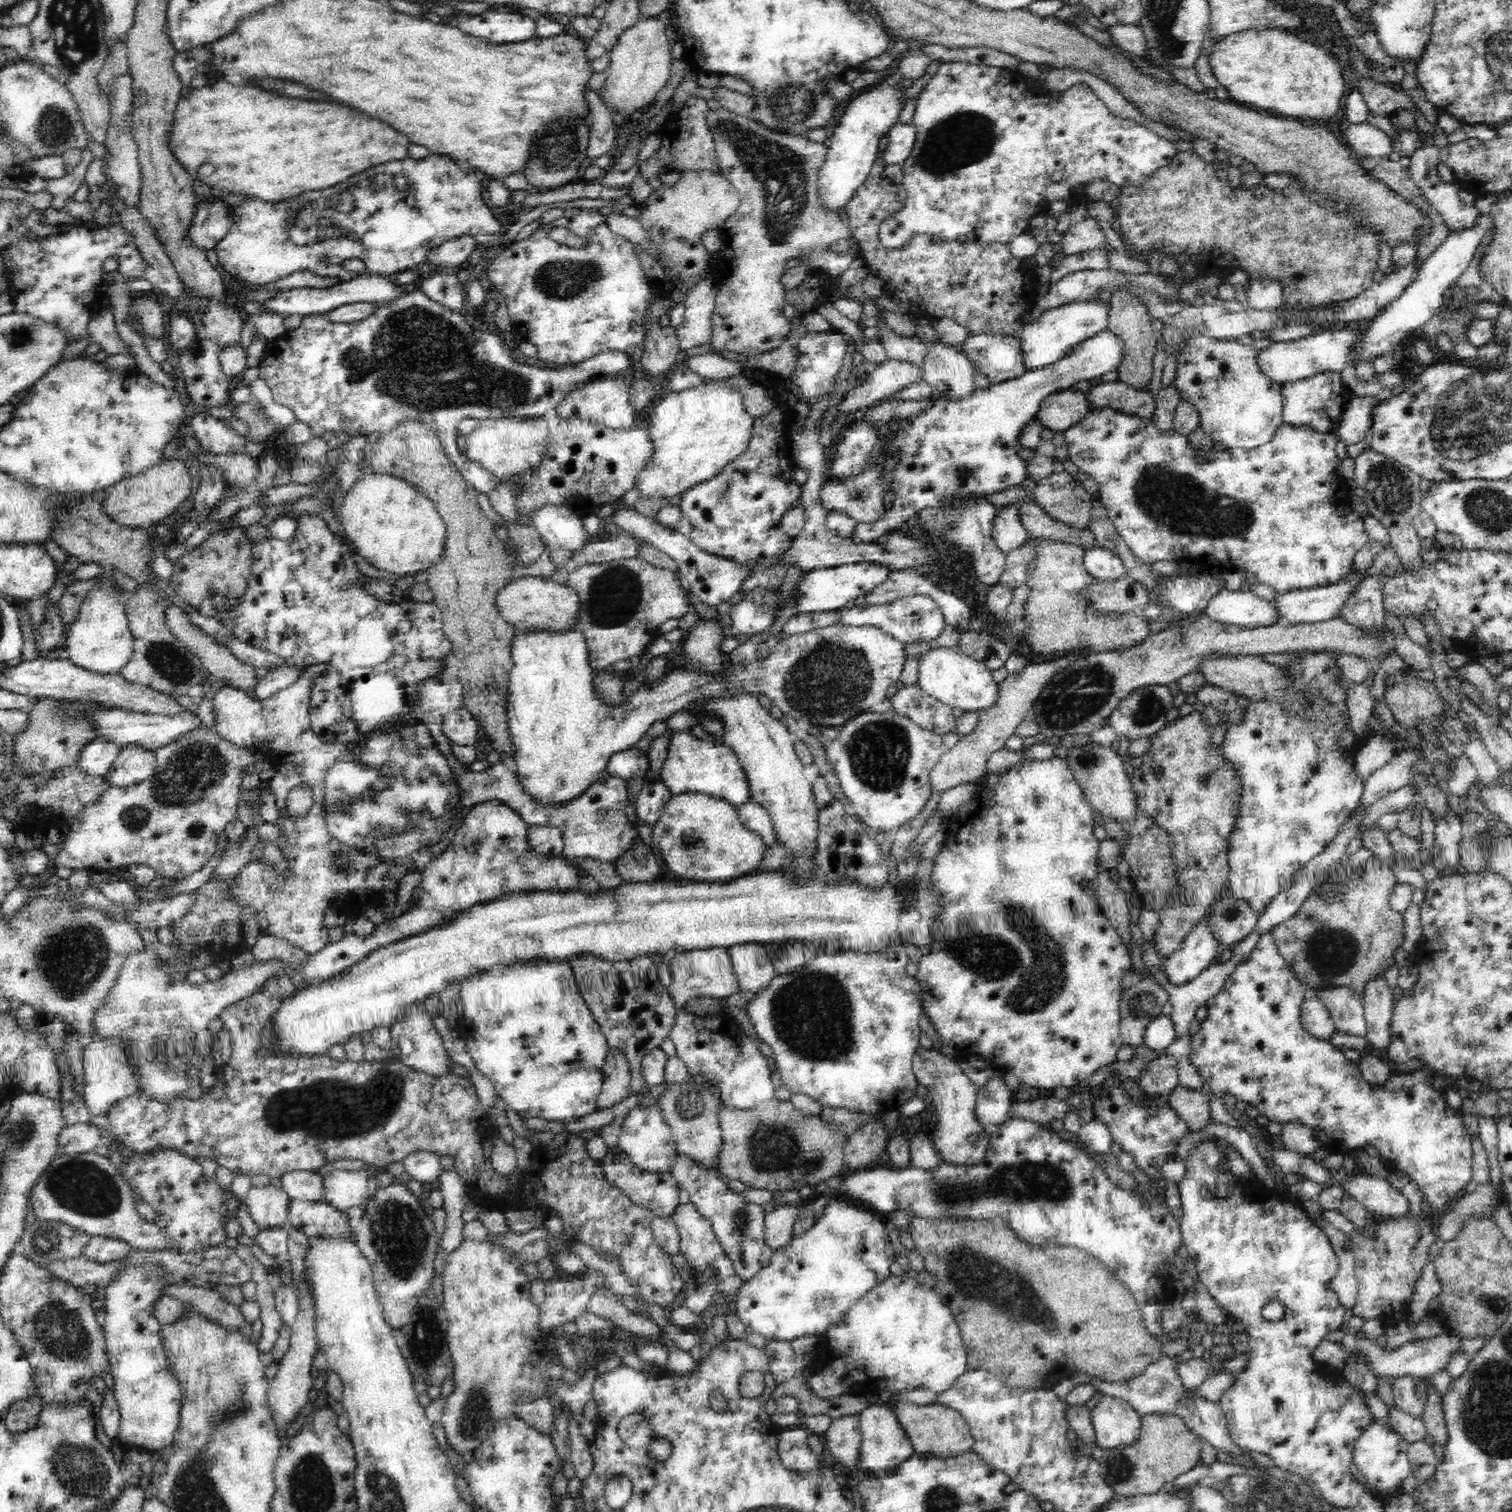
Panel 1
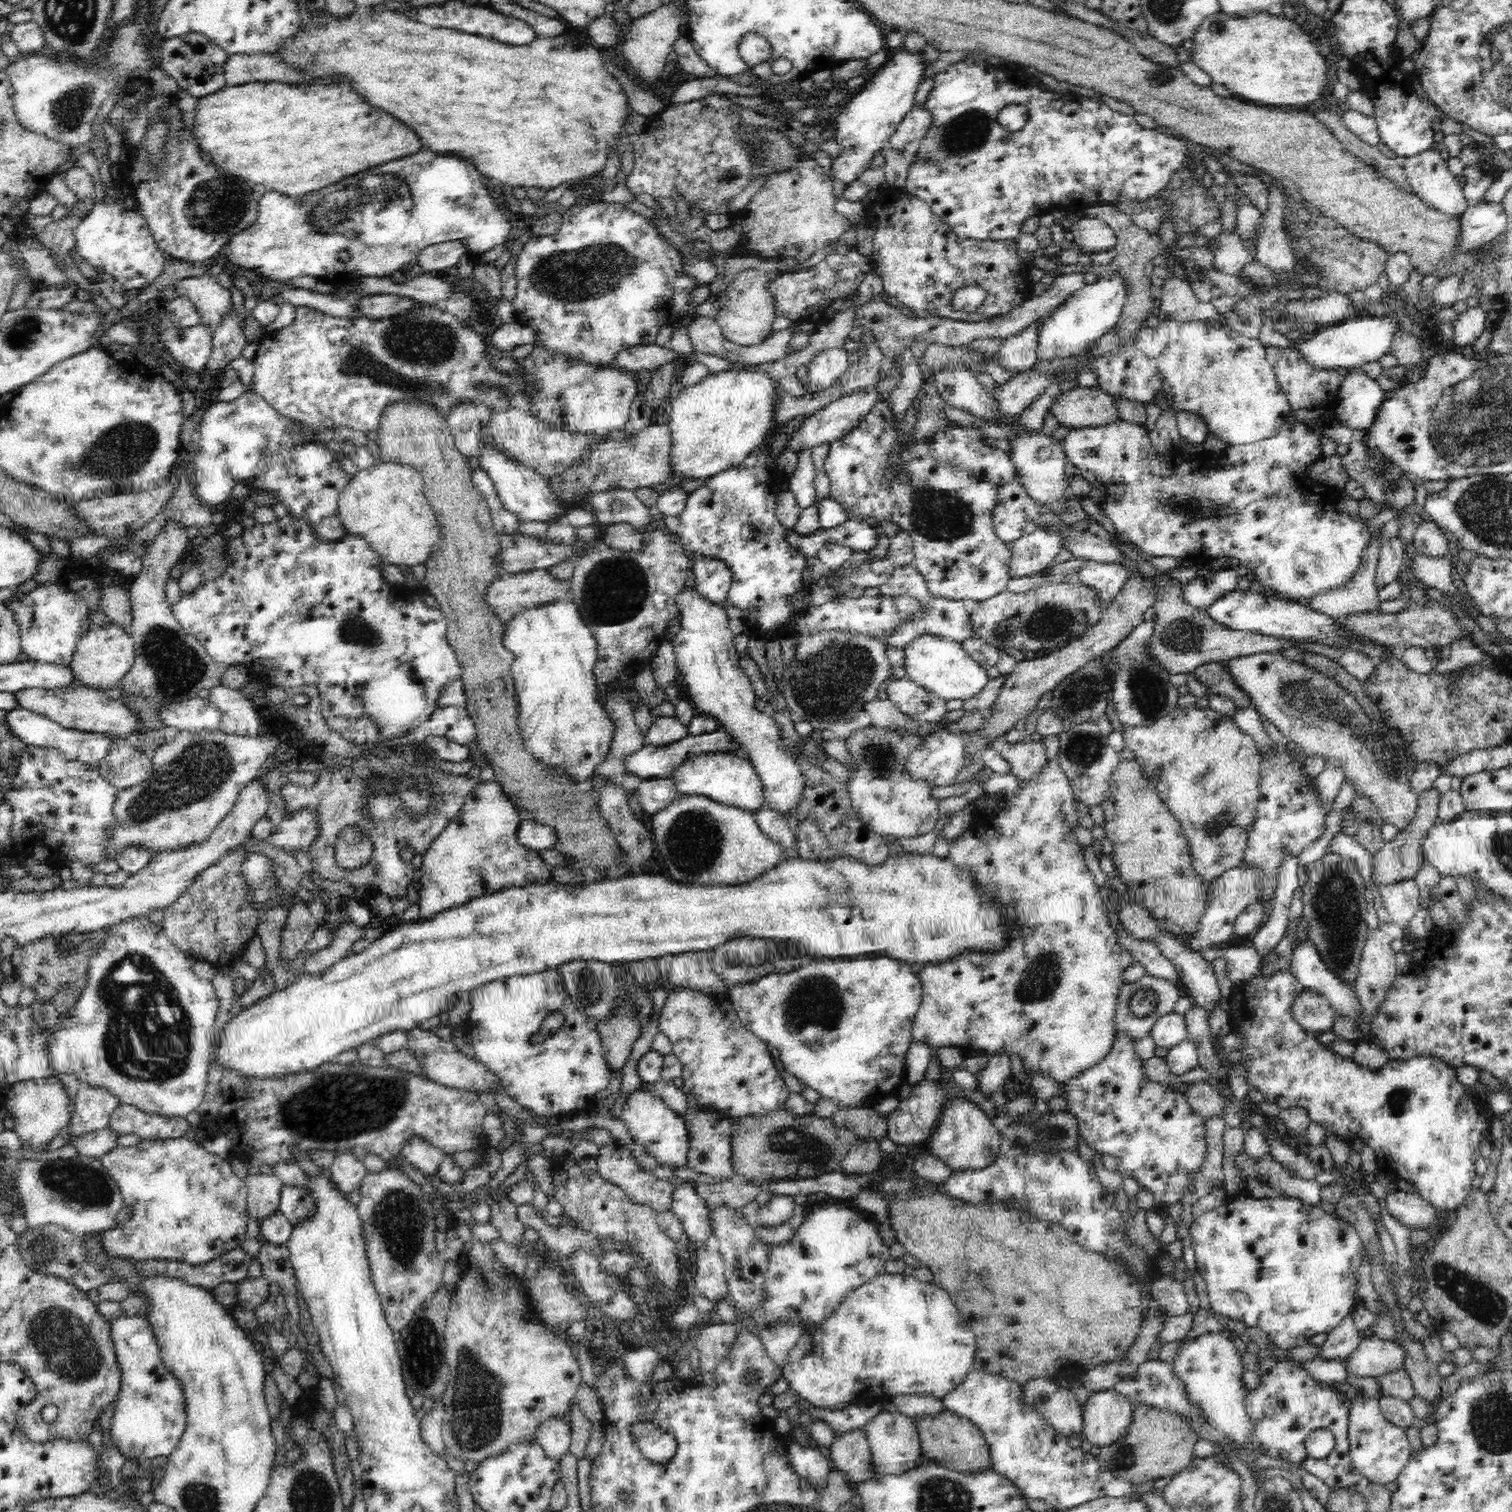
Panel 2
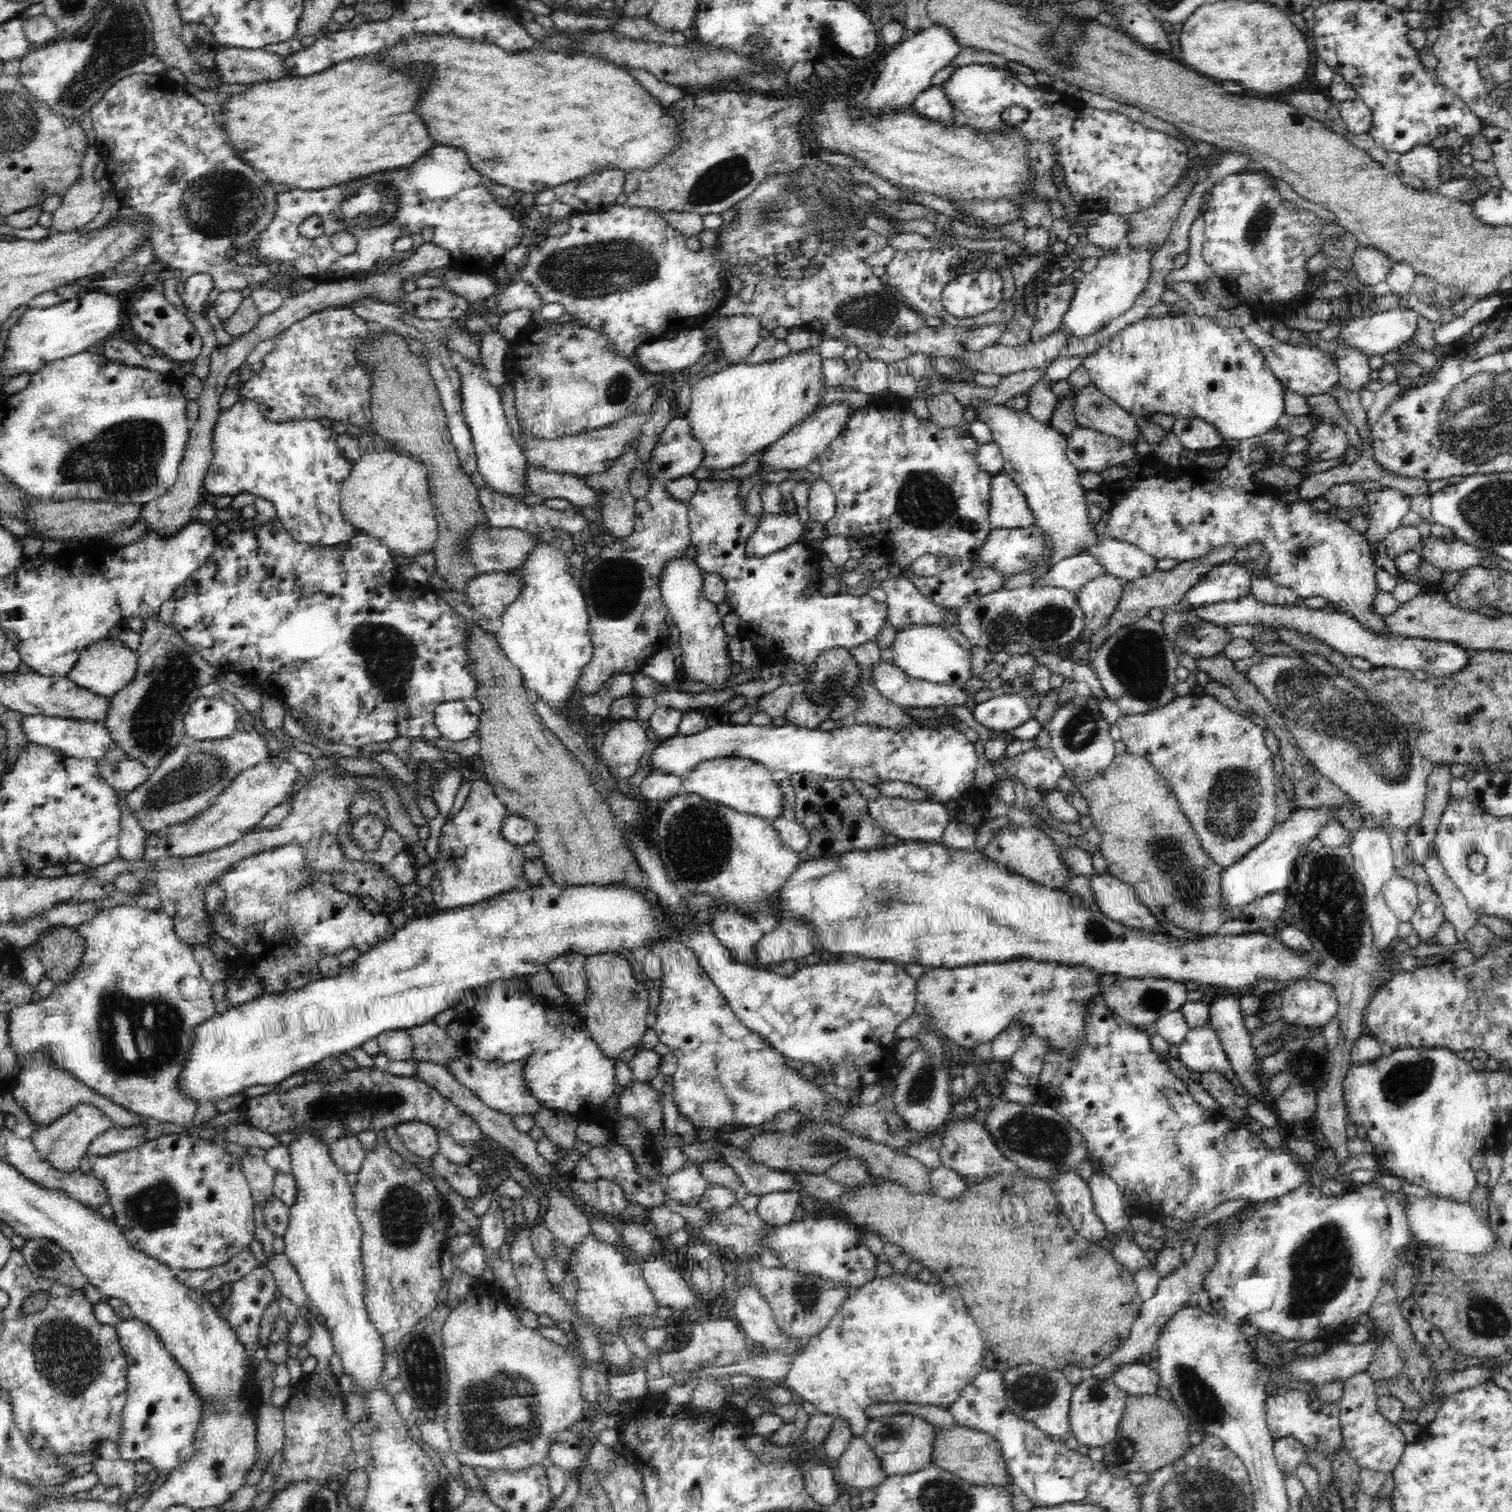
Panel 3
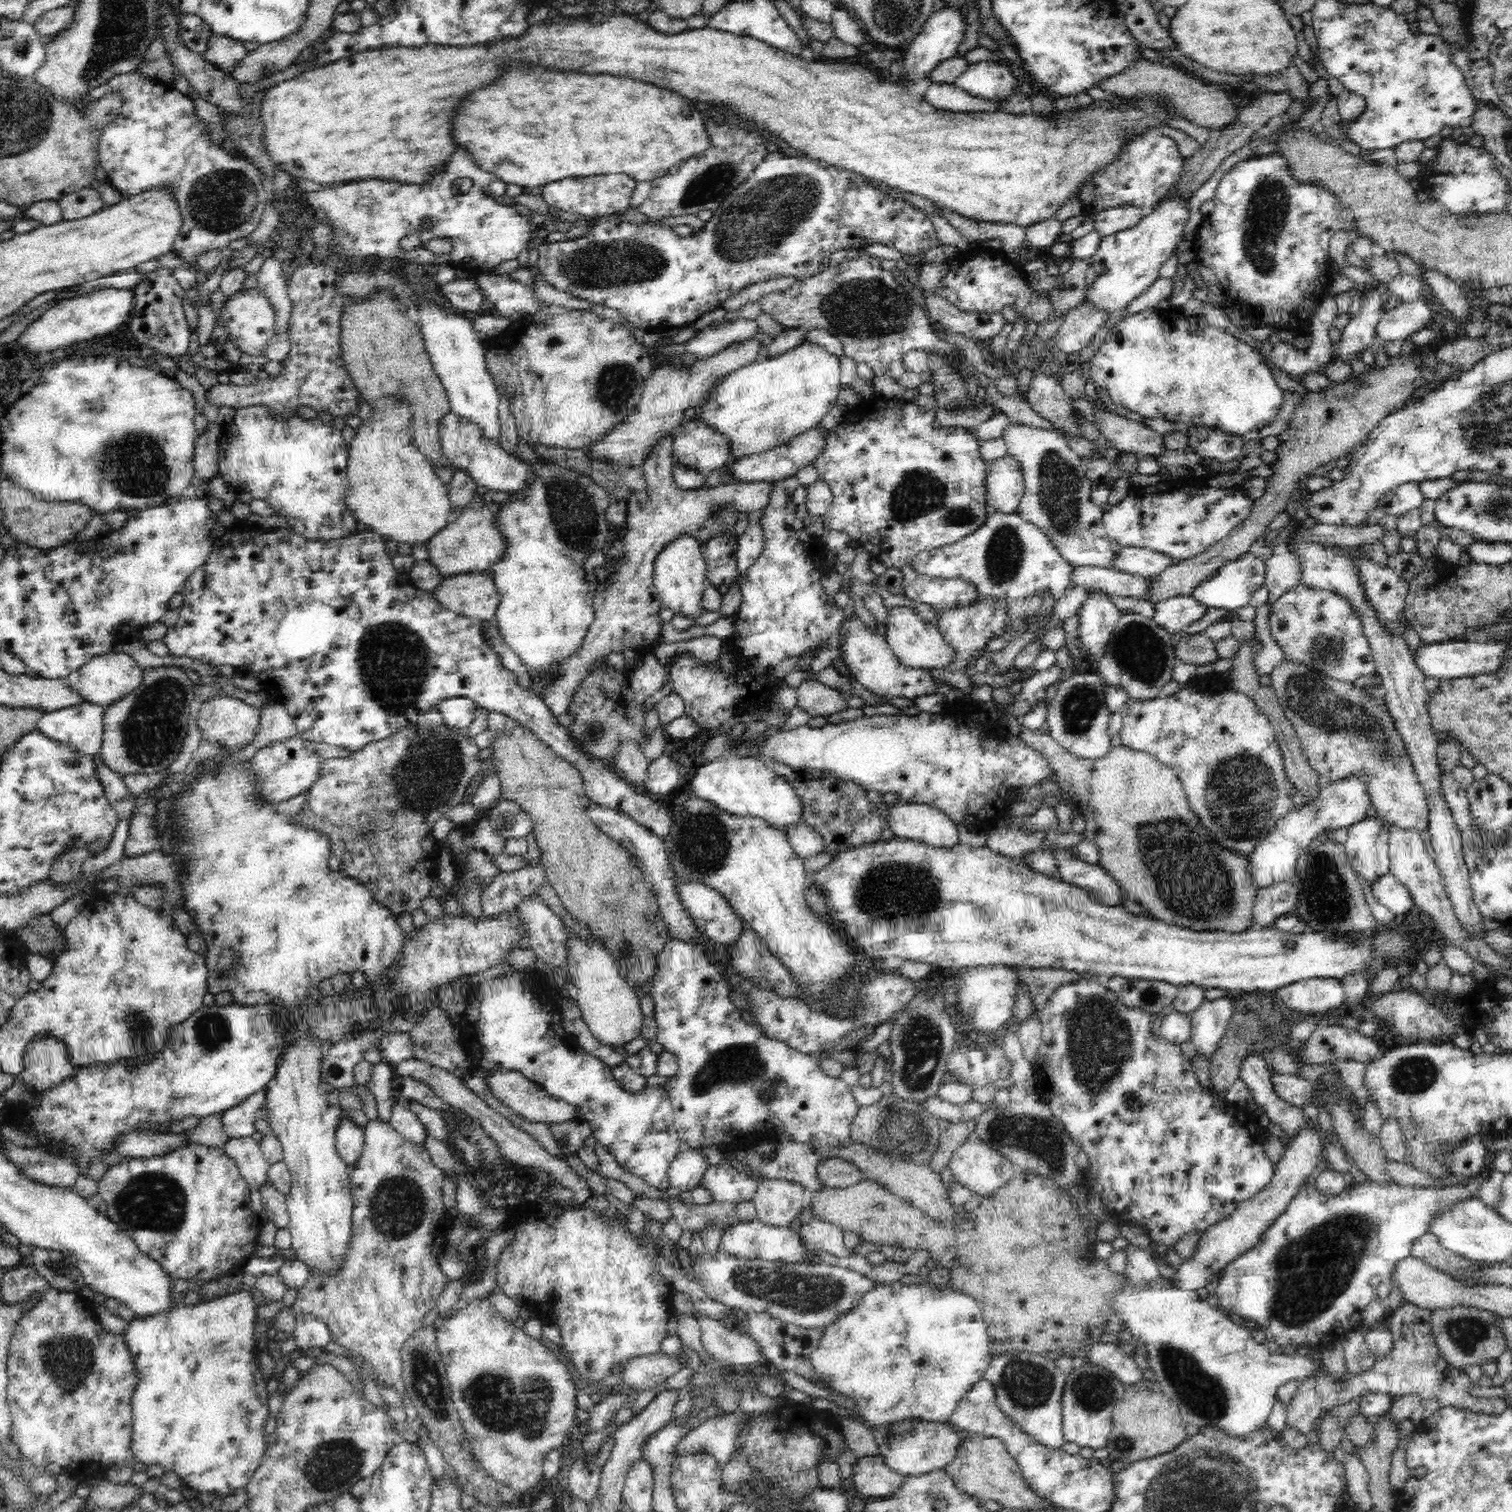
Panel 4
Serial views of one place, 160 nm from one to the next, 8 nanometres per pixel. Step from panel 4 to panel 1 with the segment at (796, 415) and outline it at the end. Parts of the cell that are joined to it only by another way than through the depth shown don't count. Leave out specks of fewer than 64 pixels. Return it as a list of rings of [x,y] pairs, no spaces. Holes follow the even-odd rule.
[[[700,384],[682,392],[671,392],[655,404],[647,430],[654,454],[646,460],[634,482],[642,496],[648,496],[644,500],[683,494],[686,489],[710,480],[742,454],[754,430],[754,417],[744,407],[744,396],[727,384]]]

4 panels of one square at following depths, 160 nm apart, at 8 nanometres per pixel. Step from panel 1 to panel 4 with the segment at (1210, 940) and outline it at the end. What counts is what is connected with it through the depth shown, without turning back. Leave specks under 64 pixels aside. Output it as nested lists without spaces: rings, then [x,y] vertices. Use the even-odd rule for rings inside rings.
[[[1345,778],[1326,786],[1320,797],[1312,803],[1306,803],[1300,810],[1292,810],[1276,822],[1268,836],[1248,855],[1250,881],[1258,888],[1272,886],[1285,880],[1291,880],[1296,870],[1300,852],[1307,848],[1322,831],[1347,829],[1355,822],[1366,817],[1371,808],[1371,799],[1367,795],[1366,781],[1362,778]]]

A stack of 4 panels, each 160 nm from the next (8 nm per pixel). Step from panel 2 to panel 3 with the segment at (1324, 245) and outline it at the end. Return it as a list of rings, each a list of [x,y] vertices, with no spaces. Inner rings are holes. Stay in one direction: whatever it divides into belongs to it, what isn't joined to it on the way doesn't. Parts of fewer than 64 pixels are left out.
[[[1359,246],[1354,251],[1352,264],[1360,283],[1367,285],[1371,290],[1387,278],[1395,263],[1380,250]]]

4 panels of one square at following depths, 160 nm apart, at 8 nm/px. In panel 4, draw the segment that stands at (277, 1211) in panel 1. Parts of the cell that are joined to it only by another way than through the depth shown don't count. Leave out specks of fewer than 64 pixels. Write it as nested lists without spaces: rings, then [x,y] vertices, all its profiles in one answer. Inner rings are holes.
[[[250,1136],[229,1138],[223,1146],[224,1152],[233,1158],[239,1171],[251,1189],[259,1189],[268,1182],[268,1169],[271,1164],[264,1158],[258,1142]]]

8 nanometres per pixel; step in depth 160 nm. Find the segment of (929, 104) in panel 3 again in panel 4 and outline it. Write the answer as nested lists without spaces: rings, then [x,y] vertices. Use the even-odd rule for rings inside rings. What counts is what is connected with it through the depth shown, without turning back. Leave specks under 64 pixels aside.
[[[932,82],[923,96],[932,106],[952,112],[994,112],[994,101],[972,96],[953,84]]]

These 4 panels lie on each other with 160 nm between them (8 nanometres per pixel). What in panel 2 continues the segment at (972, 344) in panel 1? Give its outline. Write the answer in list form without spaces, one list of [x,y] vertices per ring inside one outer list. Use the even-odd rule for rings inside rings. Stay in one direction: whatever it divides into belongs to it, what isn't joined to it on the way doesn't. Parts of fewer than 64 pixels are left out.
[[[1040,319],[1019,334],[1002,339],[995,360],[1010,372],[1022,373],[1029,370],[1038,361],[1038,353],[1035,351],[1038,350],[1039,328],[1043,322]]]

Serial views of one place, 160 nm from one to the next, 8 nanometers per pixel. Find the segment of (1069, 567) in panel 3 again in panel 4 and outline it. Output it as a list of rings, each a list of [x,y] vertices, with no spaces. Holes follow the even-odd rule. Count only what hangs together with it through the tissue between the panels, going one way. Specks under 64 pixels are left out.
[[[1074,566],[1072,584],[1084,586],[1092,590],[1102,590],[1108,595],[1142,598],[1150,591],[1152,577],[1143,577],[1117,571],[1114,568],[1098,568],[1097,566]]]

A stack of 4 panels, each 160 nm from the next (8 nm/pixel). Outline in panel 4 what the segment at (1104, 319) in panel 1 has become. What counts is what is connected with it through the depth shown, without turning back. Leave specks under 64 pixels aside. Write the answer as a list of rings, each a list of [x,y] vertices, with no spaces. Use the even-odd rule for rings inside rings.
[[[1174,193],[1171,197],[1166,197],[1163,201],[1156,203],[1146,214],[1140,219],[1140,222],[1131,229],[1102,237],[1100,246],[1096,250],[1096,254],[1089,259],[1091,267],[1096,270],[1096,282],[1092,288],[1088,288],[1088,300],[1095,310],[1099,313],[1116,312],[1120,308],[1126,308],[1126,304],[1130,304],[1142,296],[1146,290],[1160,278],[1160,268],[1173,256],[1179,246],[1179,241],[1183,239],[1182,230],[1184,224],[1190,218],[1190,209],[1188,209],[1188,201],[1184,201],[1180,197],[1180,193]]]

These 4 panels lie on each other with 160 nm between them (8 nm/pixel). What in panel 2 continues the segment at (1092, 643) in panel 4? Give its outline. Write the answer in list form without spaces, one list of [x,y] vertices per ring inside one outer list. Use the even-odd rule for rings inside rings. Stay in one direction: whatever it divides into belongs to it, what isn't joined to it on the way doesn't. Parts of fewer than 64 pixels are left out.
[[[1086,560],[1078,572],[1078,582],[1090,586],[1100,594],[1100,601],[1108,606],[1129,578],[1126,567],[1116,562]]]

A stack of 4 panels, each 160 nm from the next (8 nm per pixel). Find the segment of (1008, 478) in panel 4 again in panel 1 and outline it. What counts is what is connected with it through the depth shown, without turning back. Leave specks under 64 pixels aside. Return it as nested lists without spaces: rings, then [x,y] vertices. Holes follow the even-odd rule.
[[[1008,503],[994,517],[992,537],[998,550],[1008,554],[1024,543],[1029,536],[1022,519],[1018,517],[1018,503]]]

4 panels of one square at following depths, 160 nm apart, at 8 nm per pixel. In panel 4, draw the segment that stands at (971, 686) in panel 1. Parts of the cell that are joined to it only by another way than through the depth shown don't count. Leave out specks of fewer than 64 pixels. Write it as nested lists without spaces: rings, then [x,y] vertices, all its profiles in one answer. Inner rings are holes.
[[[896,606],[887,610],[885,618],[885,639],[898,656],[900,662],[912,668],[929,670],[930,668],[944,668],[953,664],[956,650],[947,642],[934,622],[926,621],[914,609],[908,606]]]

